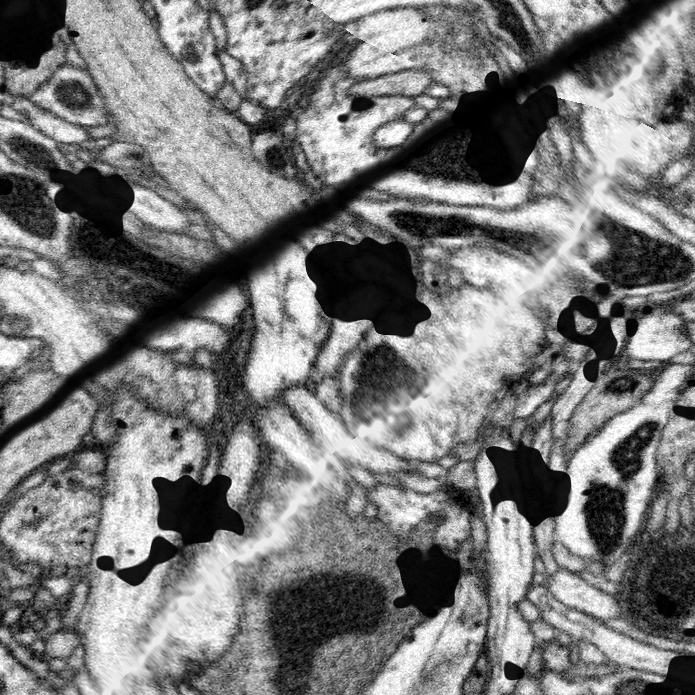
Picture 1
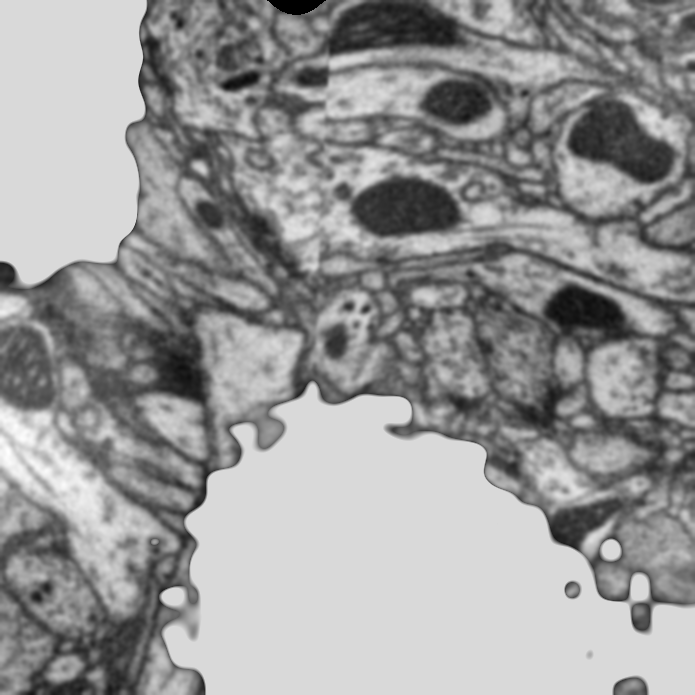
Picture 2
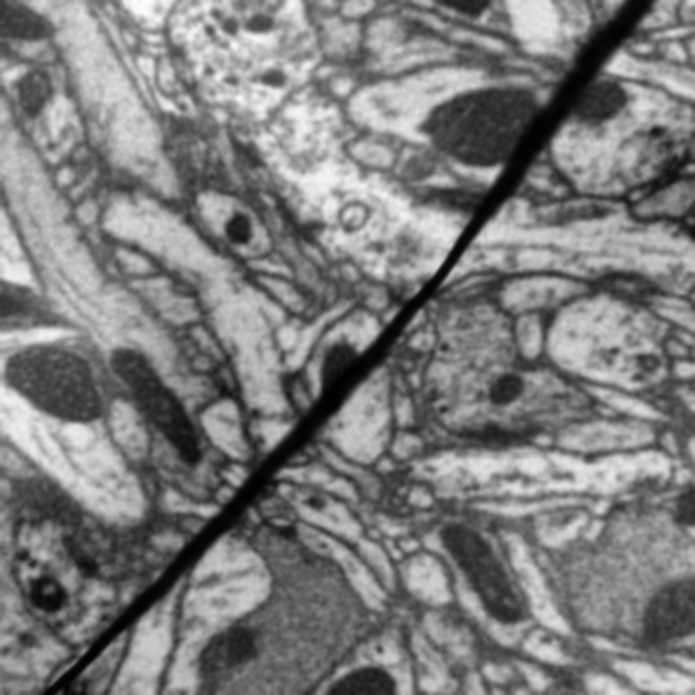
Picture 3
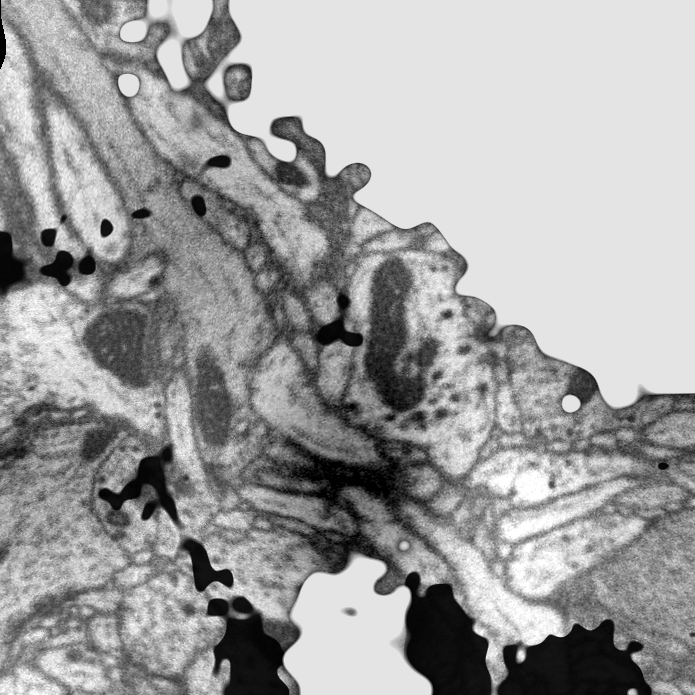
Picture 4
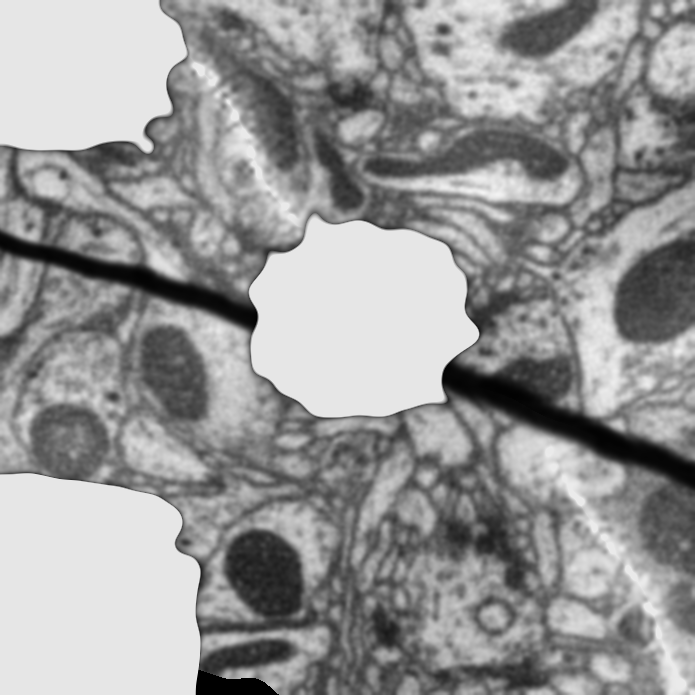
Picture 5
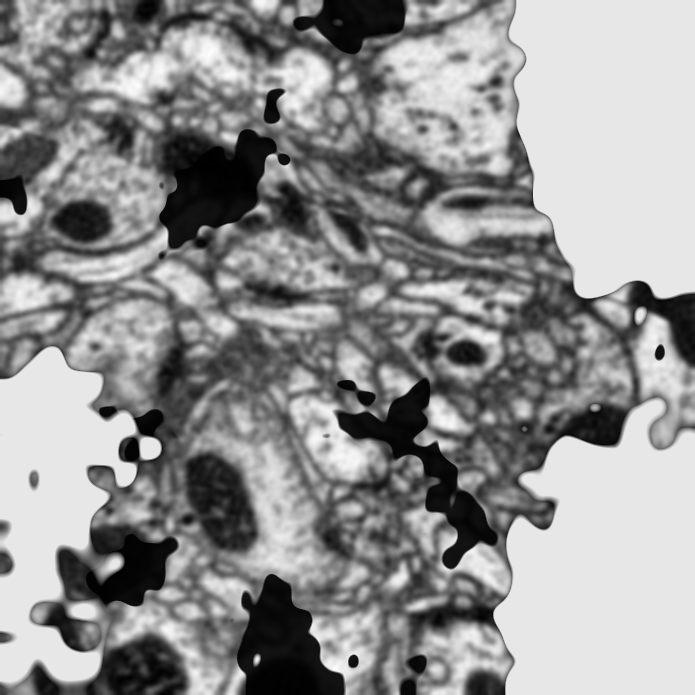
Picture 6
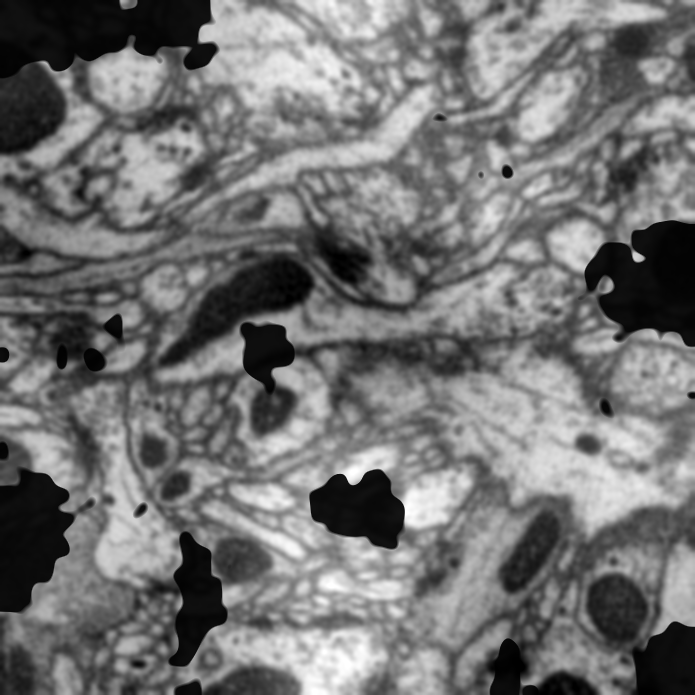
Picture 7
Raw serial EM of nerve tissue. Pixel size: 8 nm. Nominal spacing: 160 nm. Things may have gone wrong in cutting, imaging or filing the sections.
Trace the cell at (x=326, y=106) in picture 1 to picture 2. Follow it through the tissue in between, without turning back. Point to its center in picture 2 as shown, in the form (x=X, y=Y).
(x=330, y=200)

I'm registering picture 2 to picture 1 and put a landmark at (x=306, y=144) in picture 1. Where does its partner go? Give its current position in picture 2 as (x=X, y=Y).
(x=235, y=196)

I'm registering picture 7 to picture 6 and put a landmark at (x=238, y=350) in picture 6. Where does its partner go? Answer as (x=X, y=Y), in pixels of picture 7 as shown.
(x=550, y=390)

